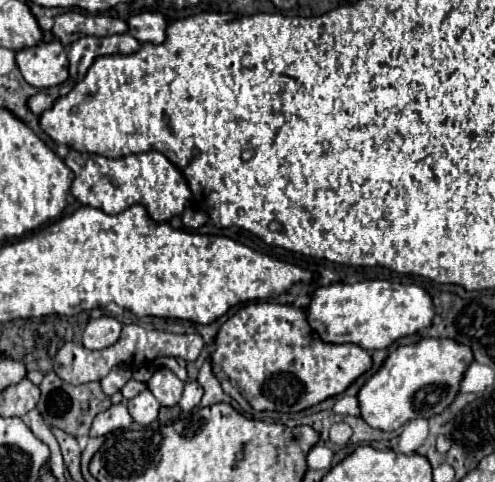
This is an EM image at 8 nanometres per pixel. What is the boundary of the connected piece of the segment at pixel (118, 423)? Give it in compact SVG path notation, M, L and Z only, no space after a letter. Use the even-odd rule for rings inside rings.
M112 404L108 410L100 412L94 422L92 422L92 428L90 428L90 436L96 438L96 436L104 436L112 430L118 430L118 428L128 428L132 424L132 416L128 414L128 408L124 404Z

